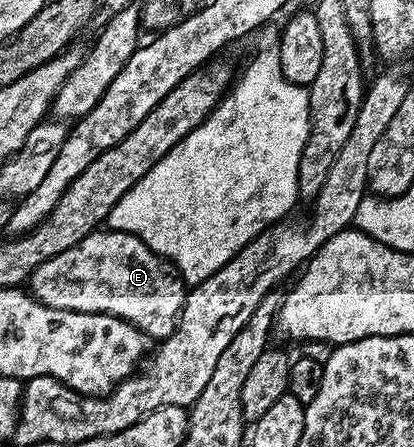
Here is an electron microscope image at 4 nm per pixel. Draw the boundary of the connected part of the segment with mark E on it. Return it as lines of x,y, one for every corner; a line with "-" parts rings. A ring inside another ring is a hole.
99,229
84,237
84,241
72,245
72,249
44,261
44,265
40,265
30,274
28,290
34,298
52,309
115,315
136,325
151,340
161,341
168,338
178,327
188,285
178,274
178,268
157,255
148,245
144,245
140,237
129,235
126,231

